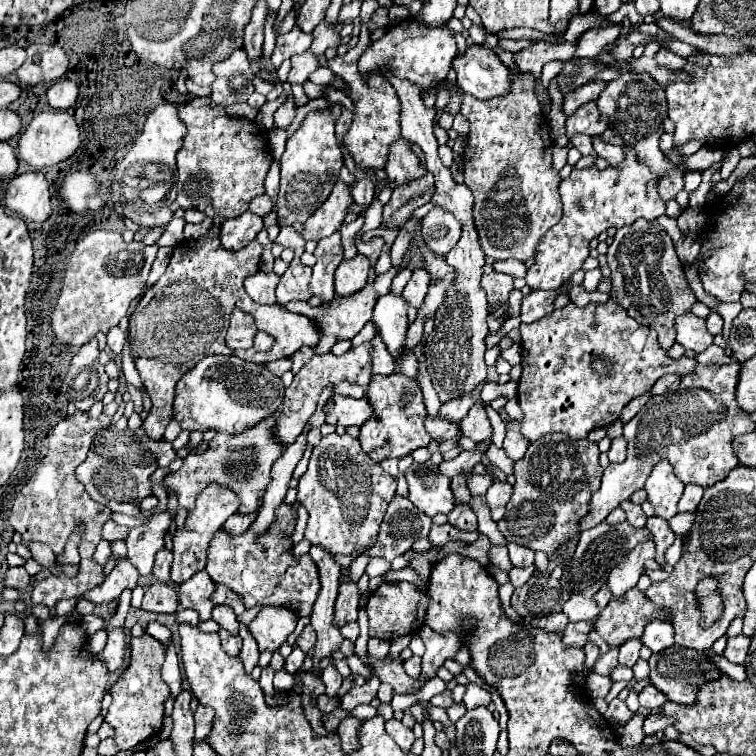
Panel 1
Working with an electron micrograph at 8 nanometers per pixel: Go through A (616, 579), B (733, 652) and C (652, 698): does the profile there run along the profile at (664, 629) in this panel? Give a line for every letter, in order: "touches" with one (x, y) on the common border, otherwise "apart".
A: apart
B: apart
C: apart

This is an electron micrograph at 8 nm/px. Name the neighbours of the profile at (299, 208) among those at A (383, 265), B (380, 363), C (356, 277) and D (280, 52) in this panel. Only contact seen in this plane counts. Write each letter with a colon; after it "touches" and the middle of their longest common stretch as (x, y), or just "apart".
A: apart
B: apart
C: apart
D: apart

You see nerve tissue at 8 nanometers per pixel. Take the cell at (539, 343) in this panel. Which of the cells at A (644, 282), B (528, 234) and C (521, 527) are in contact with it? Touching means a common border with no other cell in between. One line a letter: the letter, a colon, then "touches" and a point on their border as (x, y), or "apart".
A: touches (640, 323)
B: apart
C: touches (560, 433)

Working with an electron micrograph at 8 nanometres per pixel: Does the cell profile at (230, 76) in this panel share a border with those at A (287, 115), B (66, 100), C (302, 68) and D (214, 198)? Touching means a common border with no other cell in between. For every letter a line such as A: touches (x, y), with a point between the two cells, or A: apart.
A: apart
B: apart
C: apart
D: touches (215, 104)

